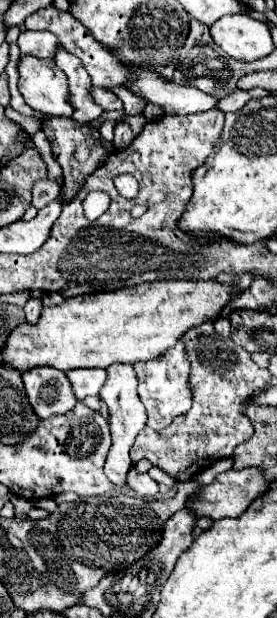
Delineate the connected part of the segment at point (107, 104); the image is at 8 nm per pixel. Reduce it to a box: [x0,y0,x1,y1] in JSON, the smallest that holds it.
[92,86,122,110]

